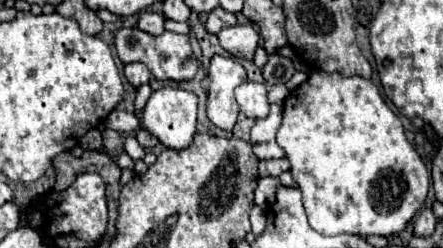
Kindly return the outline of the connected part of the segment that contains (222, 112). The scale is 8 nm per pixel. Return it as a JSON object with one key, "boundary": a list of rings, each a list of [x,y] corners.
{"boundary":[[[215,55],[211,59],[207,77],[209,77],[207,117],[219,129],[231,131],[239,115],[239,107],[233,97],[233,91],[237,85],[241,85],[247,79],[247,71],[235,59]]]}

